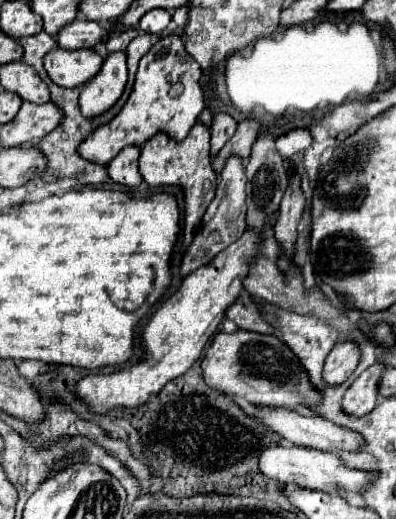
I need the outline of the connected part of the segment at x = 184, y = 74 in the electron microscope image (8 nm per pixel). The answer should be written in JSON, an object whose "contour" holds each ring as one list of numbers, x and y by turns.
{"contour":[[179,36,161,38,139,62,133,92,121,112,107,124,101,124,79,146,81,158,93,164,107,166,125,146,141,146,157,132,169,134,173,140,183,140,195,126,199,112,205,108,201,88,201,66,187,54]]}

